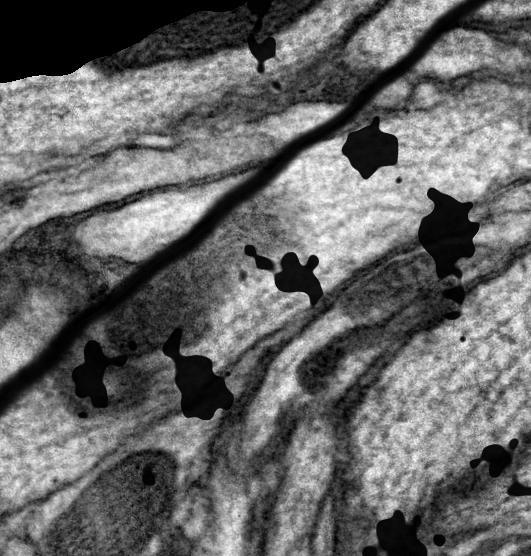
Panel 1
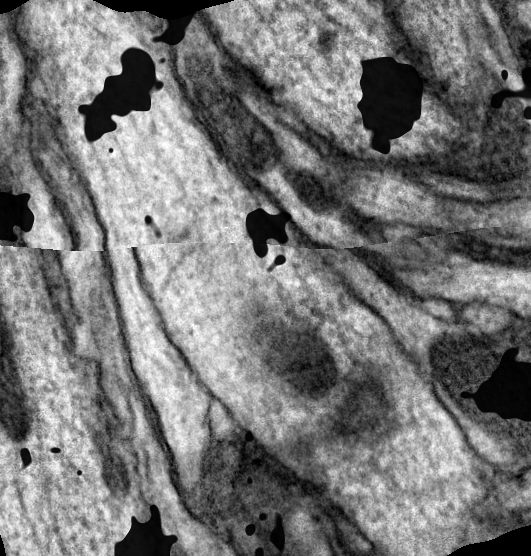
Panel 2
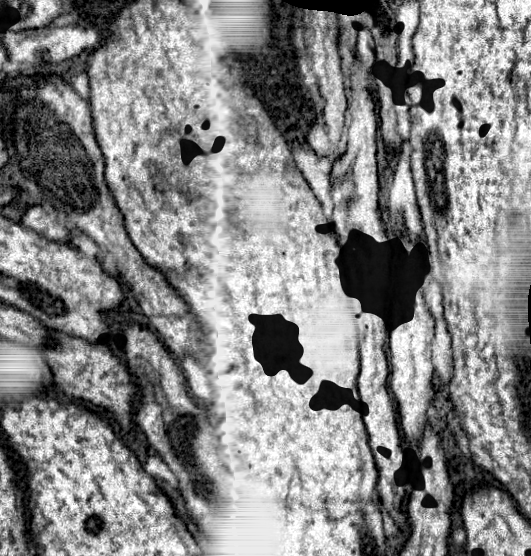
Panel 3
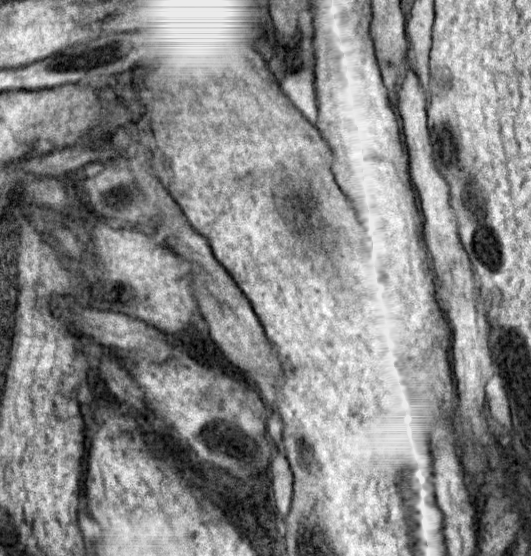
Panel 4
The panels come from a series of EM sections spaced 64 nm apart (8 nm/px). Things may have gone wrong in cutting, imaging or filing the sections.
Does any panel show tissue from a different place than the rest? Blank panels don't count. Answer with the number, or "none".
none

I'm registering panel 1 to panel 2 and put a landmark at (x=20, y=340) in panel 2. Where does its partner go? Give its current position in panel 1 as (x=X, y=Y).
(x=193, y=68)

